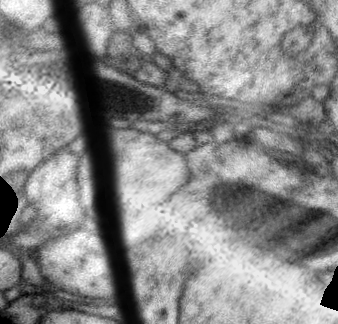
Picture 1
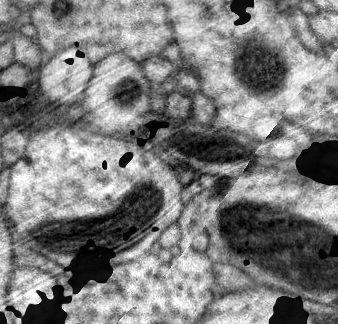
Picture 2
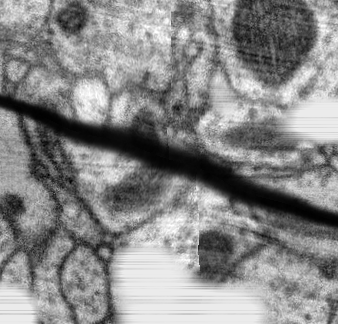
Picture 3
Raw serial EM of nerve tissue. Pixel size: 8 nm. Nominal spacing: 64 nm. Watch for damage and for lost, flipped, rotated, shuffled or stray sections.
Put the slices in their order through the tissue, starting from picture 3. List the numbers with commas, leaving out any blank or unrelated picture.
3, 2, 1

